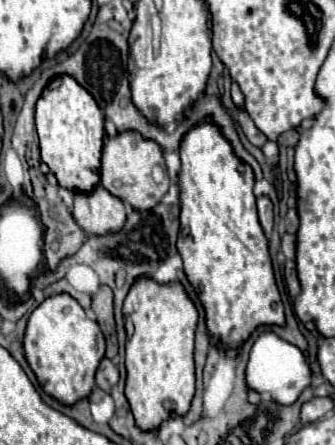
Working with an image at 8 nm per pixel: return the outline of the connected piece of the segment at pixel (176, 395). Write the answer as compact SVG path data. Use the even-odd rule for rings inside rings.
M141 275L129 289L123 313L129 313L135 325L135 333L127 339L125 347L125 395L137 425L141 429L157 429L167 417L183 417L189 411L195 393L193 349L199 313L179 281L157 283L147 275Z

